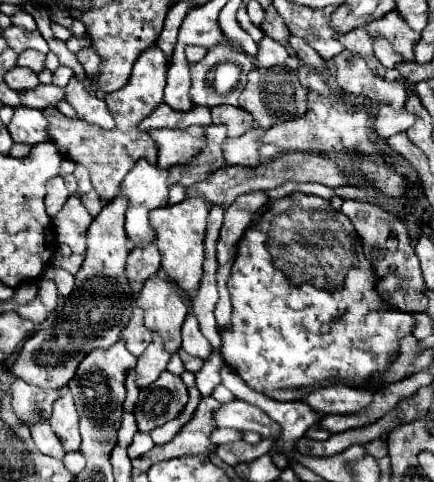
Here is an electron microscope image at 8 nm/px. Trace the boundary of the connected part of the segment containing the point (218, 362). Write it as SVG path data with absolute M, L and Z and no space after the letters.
M215 352L215 356L205 360L205 366L195 374L197 376L197 388L201 390L203 396L211 396L213 390L221 384L221 376L219 376L219 368L221 366L223 366L223 360Z

